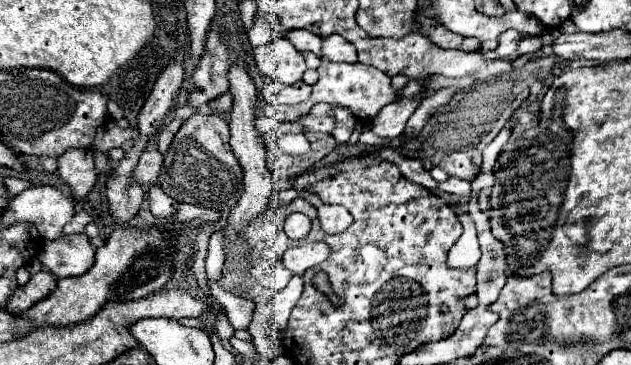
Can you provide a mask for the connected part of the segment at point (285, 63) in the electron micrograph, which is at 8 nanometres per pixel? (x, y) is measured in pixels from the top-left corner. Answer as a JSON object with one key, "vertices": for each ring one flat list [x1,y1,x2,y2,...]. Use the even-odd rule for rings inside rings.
{"vertices":[[274,39,266,45,254,49,254,59,258,69,272,81,284,85,294,85,302,81,304,71,308,69,302,53,288,39]]}

